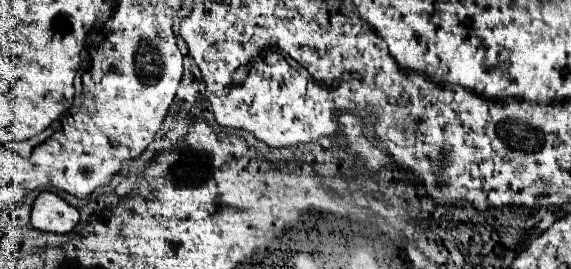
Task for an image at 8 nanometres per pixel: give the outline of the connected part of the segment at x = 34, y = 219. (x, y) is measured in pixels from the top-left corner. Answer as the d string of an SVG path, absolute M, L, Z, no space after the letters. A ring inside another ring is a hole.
M41 192L31 210L31 226L41 232L69 234L79 222L79 212L53 192Z

